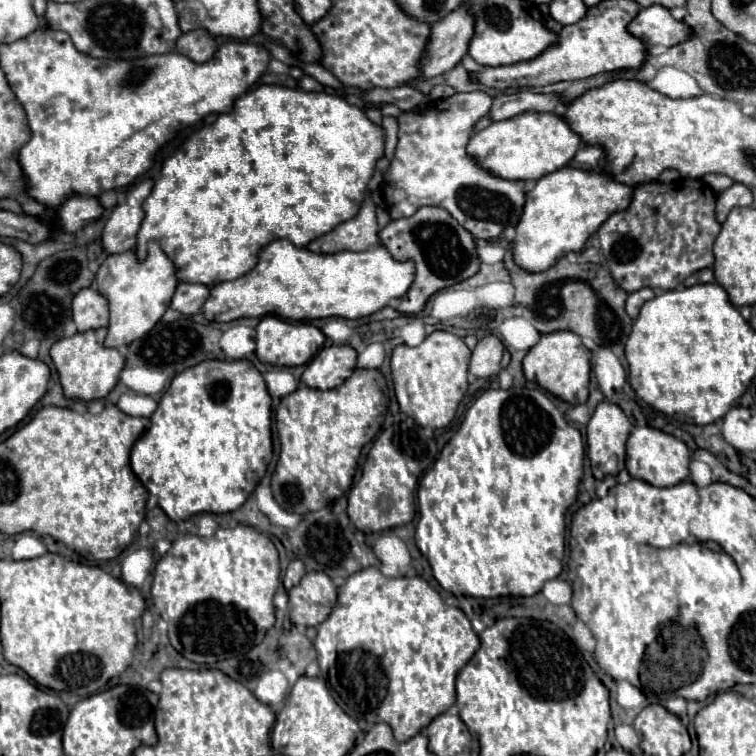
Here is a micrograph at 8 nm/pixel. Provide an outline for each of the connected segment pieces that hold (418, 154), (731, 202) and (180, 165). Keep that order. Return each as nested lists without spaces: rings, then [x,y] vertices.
[[[473,91],[473,93],[455,93],[449,99],[437,101],[425,111],[419,113],[401,113],[399,115],[399,143],[395,149],[395,157],[391,161],[391,167],[385,175],[385,205],[389,209],[391,219],[411,217],[419,207],[435,205],[451,211],[451,215],[475,235],[475,239],[495,239],[503,233],[505,227],[517,225],[523,213],[525,205],[525,181],[511,181],[503,179],[499,175],[489,173],[479,165],[479,161],[467,153],[467,143],[471,139],[471,133],[481,117],[485,117],[491,111],[493,97],[489,97],[485,91]]]
[[[733,183],[729,189],[725,189],[717,199],[717,219],[723,223],[733,207],[745,207],[753,205],[753,193],[747,185]]]
[[[259,85],[247,93],[243,93],[235,101],[233,113],[221,113],[217,121],[209,127],[199,129],[193,133],[177,151],[173,157],[169,157],[161,169],[161,179],[155,183],[151,195],[143,203],[145,219],[141,223],[141,229],[137,233],[137,255],[139,259],[147,257],[147,243],[151,239],[161,243],[161,249],[169,255],[169,259],[177,267],[179,281],[187,283],[203,283],[203,285],[215,285],[223,281],[233,281],[245,273],[249,273],[257,265],[259,251],[269,245],[275,239],[289,239],[295,247],[307,247],[313,239],[333,231],[337,225],[353,219],[361,203],[369,195],[369,181],[373,179],[377,161],[385,155],[385,129],[379,123],[373,123],[367,113],[357,107],[349,105],[345,99],[329,93],[315,93],[315,91],[303,91],[303,89],[289,89],[281,85]]]

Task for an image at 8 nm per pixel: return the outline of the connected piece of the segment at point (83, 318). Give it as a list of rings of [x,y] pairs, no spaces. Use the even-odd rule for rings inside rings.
[[[95,287],[79,291],[73,299],[73,321],[77,323],[79,331],[107,327],[109,325],[107,299]]]

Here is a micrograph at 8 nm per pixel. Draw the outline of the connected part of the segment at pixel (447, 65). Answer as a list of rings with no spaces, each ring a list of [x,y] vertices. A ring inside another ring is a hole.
[[[467,3],[439,19],[439,23],[431,27],[431,41],[427,45],[427,59],[423,61],[421,79],[451,71],[467,55],[473,35],[475,17]]]

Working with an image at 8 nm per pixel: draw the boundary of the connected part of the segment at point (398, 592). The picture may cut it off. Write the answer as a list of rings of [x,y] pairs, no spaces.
[[[367,567],[339,587],[337,605],[317,627],[315,649],[317,659],[327,661],[331,689],[339,693],[351,715],[369,723],[389,723],[395,739],[407,741],[455,703],[455,679],[479,649],[479,637],[467,615],[449,607],[423,577],[385,577],[379,567]]]

